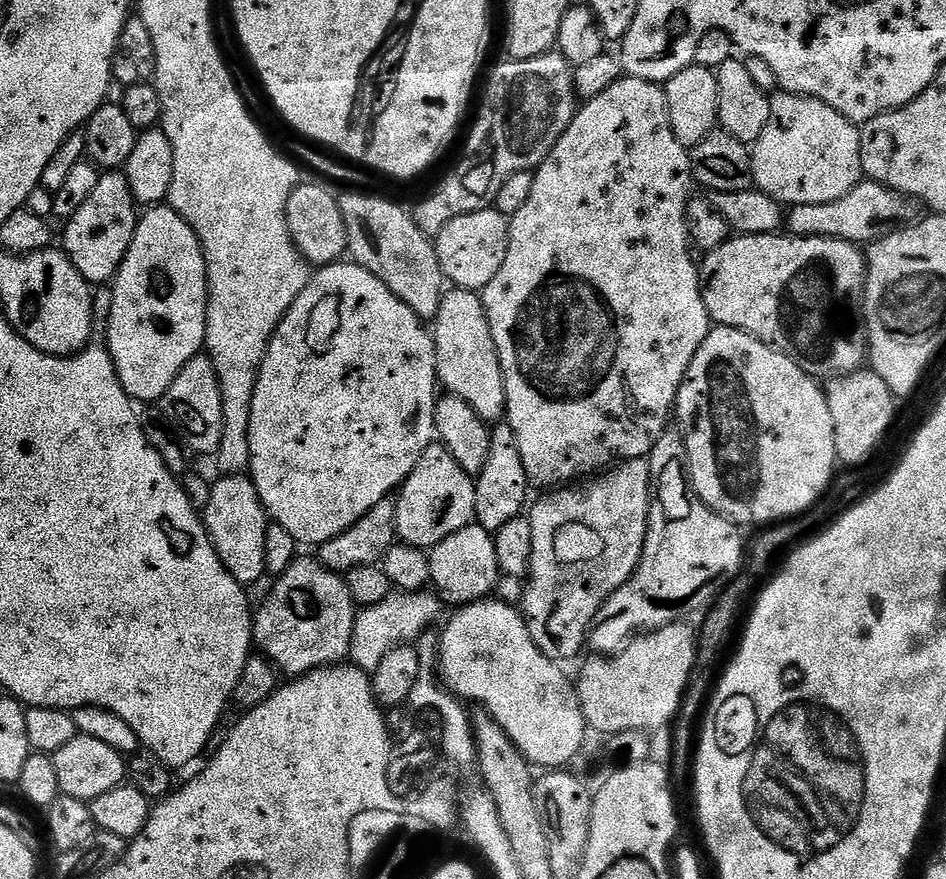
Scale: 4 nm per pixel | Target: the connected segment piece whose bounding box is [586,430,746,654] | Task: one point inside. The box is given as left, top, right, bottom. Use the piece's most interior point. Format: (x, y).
(691, 552)

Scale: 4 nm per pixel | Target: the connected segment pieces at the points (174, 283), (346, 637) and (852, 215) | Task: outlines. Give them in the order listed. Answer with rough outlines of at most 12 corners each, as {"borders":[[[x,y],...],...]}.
{"borders":[[[152,206],[111,281],[106,347],[163,401],[208,339],[200,239]],[[297,558],[254,612],[255,647],[288,678],[345,663],[347,579]],[[864,178],[834,202],[791,205],[794,236],[867,246],[917,205]]]}

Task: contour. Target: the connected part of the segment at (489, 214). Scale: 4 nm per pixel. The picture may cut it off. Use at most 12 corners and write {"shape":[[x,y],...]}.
{"shape":[[462,214],[434,237],[449,285],[479,293],[506,262],[509,217]]}

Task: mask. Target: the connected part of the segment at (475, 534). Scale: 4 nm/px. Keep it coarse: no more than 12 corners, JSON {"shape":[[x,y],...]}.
{"shape":[[473,522],[428,552],[445,605],[491,597],[502,575],[493,533]]}

